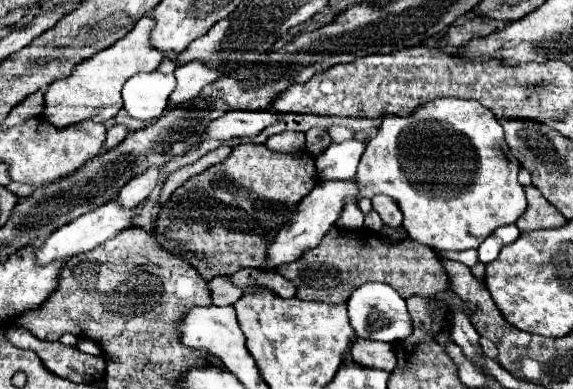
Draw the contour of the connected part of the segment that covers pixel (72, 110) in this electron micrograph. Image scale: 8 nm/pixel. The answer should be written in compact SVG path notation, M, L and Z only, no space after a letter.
M144 16L136 22L136 26L110 48L82 60L70 74L70 78L56 80L48 86L44 94L44 112L42 116L58 130L64 130L82 120L106 122L114 118L122 110L122 86L128 78L138 72L154 72L162 62L162 52L152 50L148 44L150 30L154 22L150 16Z

